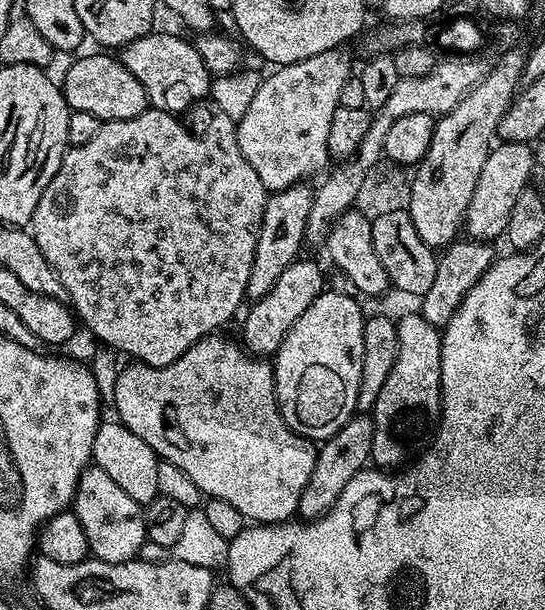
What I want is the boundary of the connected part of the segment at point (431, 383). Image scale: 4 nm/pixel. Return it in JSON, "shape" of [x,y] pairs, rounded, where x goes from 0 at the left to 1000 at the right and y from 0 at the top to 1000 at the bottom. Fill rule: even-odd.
{"shape":[[[774,511],[747,513],[728,526],[728,595],[714,608],[714,621],[692,648],[692,661],[679,679],[684,693],[684,739],[681,756],[705,772],[725,772],[745,764],[756,752],[767,751],[798,720],[806,700],[806,682],[813,672],[809,648],[809,562],[807,541],[778,523]]]}

